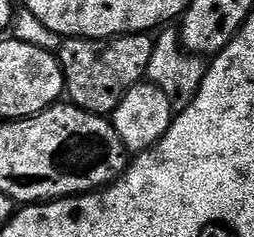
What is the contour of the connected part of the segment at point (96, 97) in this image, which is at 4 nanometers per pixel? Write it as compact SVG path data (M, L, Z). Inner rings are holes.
M150 33L120 34L118 38L67 38L57 51L57 57L63 69L63 85L70 105L80 106L91 114L104 116L114 114L125 92L129 92L129 88L133 88L146 79L154 47L155 38Z

